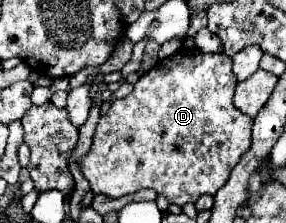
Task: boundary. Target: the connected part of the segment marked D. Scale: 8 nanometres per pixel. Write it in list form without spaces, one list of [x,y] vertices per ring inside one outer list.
[[[180,49],[178,53],[158,61],[156,67],[138,79],[128,97],[116,99],[100,117],[90,151],[78,159],[78,167],[88,179],[92,193],[122,197],[148,187],[158,195],[166,195],[170,203],[180,207],[196,203],[204,193],[214,197],[216,191],[228,181],[236,163],[250,149],[252,141],[252,119],[232,105],[236,83],[232,59],[222,53]]]

